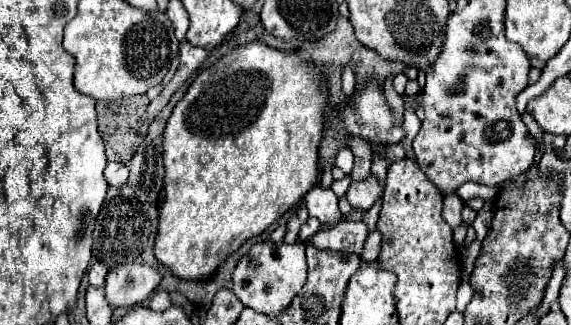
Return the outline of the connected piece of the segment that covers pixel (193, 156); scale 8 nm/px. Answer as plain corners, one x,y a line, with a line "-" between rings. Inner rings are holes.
248,43
242,47
232,49
228,55
224,55
216,65
204,69
188,87
184,97
176,103
162,135
162,145
164,145
164,203
158,213
158,233
154,241
154,257
168,267
178,279
208,279
214,275
214,271
224,263
224,259
232,253
236,253
242,243
248,239
260,235
266,231
280,215
284,215
292,205
298,205
306,191
318,181
318,145
322,139
324,131
324,111
328,109
328,85
322,79
320,71
316,65
310,61
302,61
296,57
294,51
278,51
272,49
264,43

